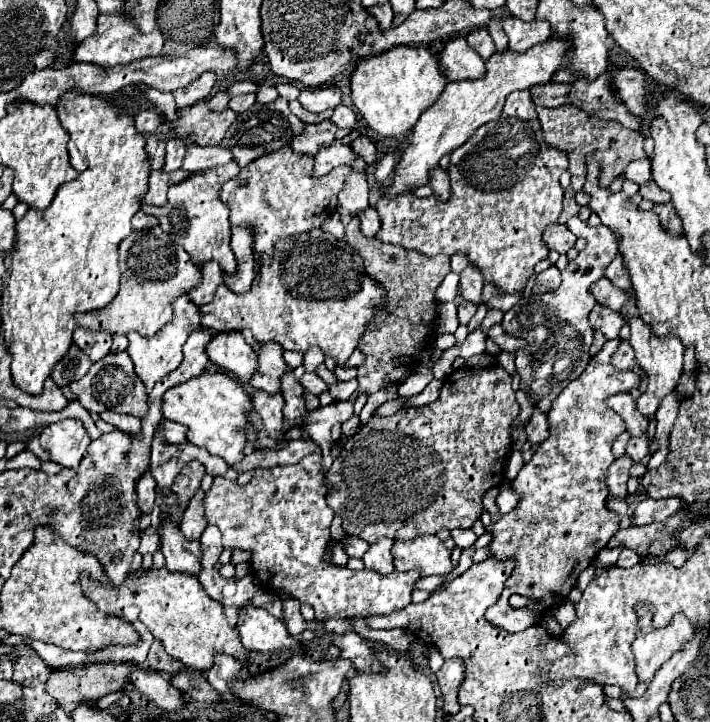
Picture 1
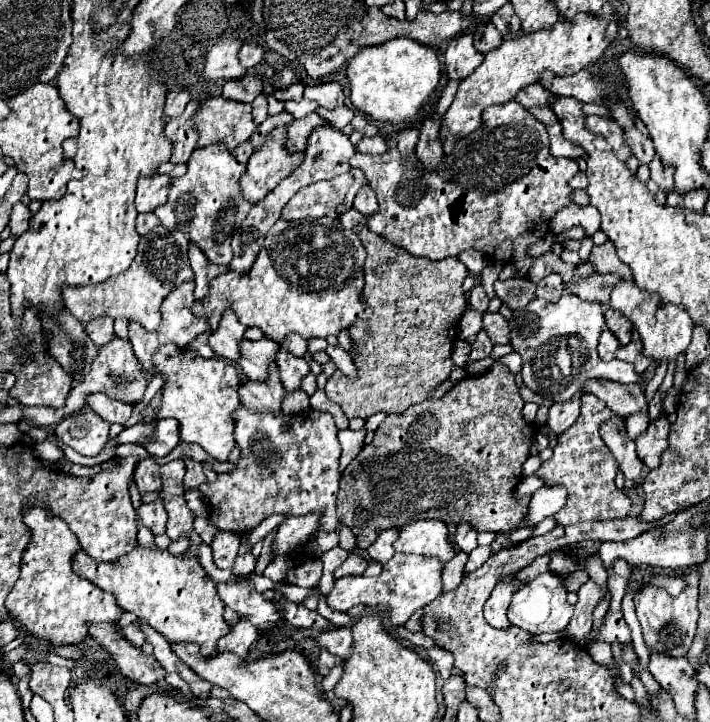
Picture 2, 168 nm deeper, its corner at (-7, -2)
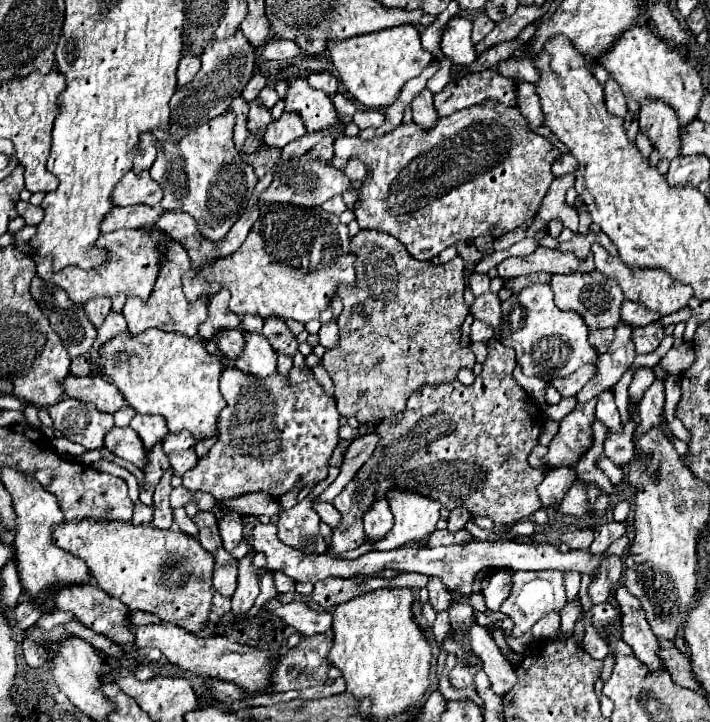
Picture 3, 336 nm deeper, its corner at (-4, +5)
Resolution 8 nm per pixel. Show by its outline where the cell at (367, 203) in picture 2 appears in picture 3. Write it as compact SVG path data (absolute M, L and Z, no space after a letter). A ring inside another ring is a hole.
M348 159L346 167L344 167L344 173L348 175L350 181L364 181L366 179L366 167L360 159Z

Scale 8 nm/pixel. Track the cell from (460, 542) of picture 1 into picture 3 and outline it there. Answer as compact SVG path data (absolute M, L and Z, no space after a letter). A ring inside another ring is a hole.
M456 507L454 511L450 511L448 531L460 531L460 529L464 529L464 523L466 523L470 517L472 517L472 515L468 513L466 507Z

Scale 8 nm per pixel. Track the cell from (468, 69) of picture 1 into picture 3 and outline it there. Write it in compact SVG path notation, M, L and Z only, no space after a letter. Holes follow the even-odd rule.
M454 15L452 21L448 21L448 29L442 35L442 53L456 65L470 65L476 59L470 31L472 23L464 17Z

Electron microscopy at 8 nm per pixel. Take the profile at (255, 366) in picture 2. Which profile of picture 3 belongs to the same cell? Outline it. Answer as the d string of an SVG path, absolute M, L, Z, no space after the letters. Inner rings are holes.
M238 329L218 331L210 341L218 347L218 351L220 351L222 355L226 355L226 357L232 359L232 361L240 355L240 351L242 351L242 347L244 347L244 337L242 337L242 333L240 333Z

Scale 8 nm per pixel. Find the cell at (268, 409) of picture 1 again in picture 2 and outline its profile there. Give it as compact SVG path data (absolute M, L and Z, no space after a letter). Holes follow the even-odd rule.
M271 366L271 382L245 382L239 388L241 404L253 412L281 412L285 388L279 378L279 368Z

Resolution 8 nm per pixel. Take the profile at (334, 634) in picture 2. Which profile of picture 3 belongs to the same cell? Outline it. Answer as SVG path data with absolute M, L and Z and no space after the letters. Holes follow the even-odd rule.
M276 595L264 603L264 609L278 615L282 621L286 621L290 627L298 629L302 635L326 633L328 629L332 629L332 615L328 611L316 613L302 601L282 603Z

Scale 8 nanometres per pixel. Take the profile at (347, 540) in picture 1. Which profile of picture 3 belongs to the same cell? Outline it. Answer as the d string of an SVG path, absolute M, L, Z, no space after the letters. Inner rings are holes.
M312 497L312 505L314 505L314 511L320 515L320 519L330 525L332 529L340 523L340 513L332 507L332 503L326 503L326 501L320 501L320 497Z

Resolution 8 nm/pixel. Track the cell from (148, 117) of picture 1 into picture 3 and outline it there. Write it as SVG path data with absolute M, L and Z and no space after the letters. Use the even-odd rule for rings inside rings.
M184 55L180 59L180 67L178 67L178 87L184 87L188 83L192 83L192 79L196 77L196 73L200 71L200 57L198 55Z

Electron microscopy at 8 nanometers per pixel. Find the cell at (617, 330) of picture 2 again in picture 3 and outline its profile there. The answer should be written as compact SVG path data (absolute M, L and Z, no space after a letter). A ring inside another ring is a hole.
M624 301L620 311L622 311L622 321L632 323L632 327L644 327L662 317L662 313L650 311L642 303L634 303L634 301Z

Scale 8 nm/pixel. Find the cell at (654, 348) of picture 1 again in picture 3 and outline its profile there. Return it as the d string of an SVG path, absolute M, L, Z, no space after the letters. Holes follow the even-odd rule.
M594 243L592 245L592 255L594 255L594 265L600 273L608 275L608 277L616 277L622 291L624 291L624 297L628 301L638 301L638 303L644 303L650 311L660 311L662 315L670 315L670 313L676 313L680 307L688 305L688 299L692 297L692 287L688 287L686 283L680 283L676 279L672 279L668 275L668 271L662 271L662 269L632 269L628 267L620 257L610 257L610 253Z

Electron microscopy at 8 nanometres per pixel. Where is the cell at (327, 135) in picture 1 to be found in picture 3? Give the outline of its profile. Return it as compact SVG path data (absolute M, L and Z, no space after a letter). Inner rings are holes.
M284 113L278 121L270 123L270 127L264 133L264 143L268 147L286 147L290 141L302 137L306 133L306 127L298 115Z

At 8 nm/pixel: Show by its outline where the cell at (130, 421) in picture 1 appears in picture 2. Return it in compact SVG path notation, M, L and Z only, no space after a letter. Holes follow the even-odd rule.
M91 394L91 398L87 398L89 406L105 420L105 422L115 422L115 424L125 424L131 414L133 414L133 406L131 404L125 404L125 402L119 402L119 400L113 400L105 394Z

